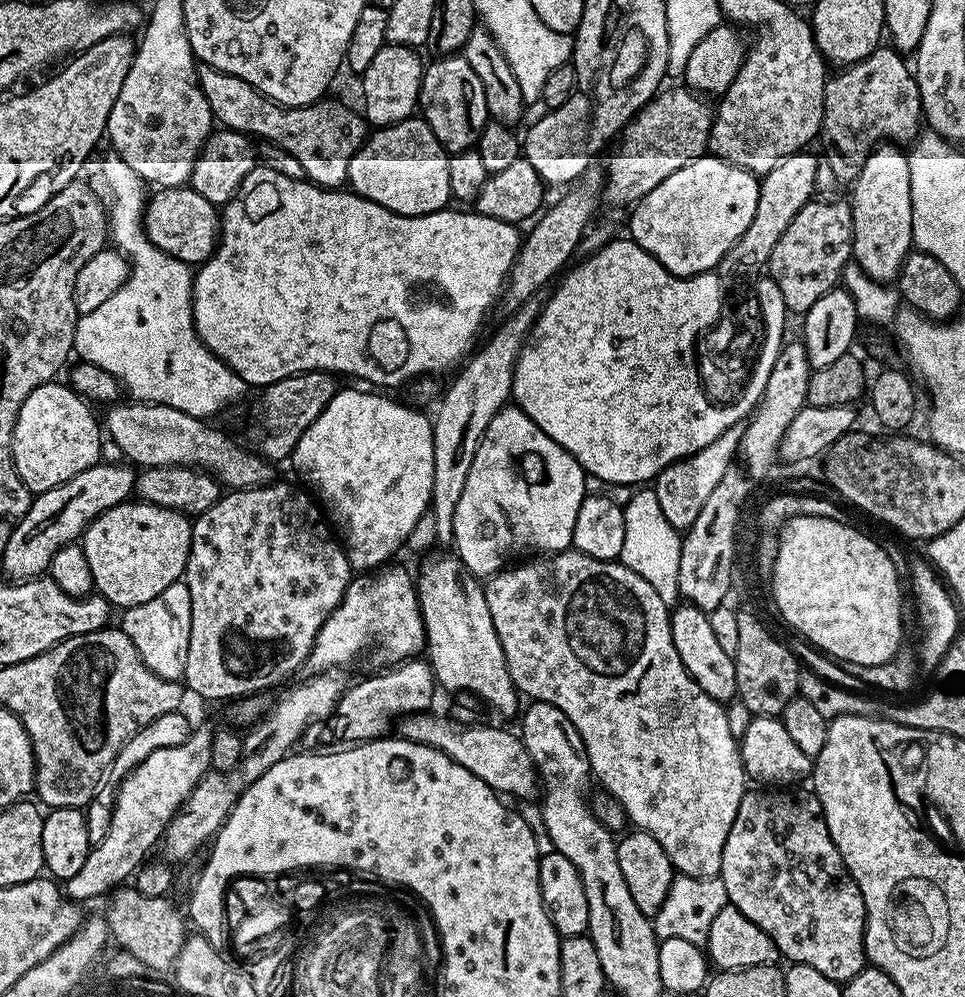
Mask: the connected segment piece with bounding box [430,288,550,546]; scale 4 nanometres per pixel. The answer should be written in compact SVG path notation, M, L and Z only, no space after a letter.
M548 288L535 291L522 304L513 309L499 326L494 336L465 361L455 373L456 378L445 392L432 418L434 442L434 486L432 487L431 513L436 520L436 541L439 545L452 544L454 510L465 490L473 458L479 453L485 430L494 417L507 405L512 384L515 385L515 368L519 352L531 335L542 309L550 295Z

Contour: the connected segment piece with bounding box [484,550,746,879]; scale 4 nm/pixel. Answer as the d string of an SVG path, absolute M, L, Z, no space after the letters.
M575 550L567 552L557 552L555 554L544 554L539 558L528 558L517 568L511 566L505 567L494 576L487 577L484 584L484 593L486 594L486 606L490 606L490 614L494 618L494 630L498 634L498 642L502 642L502 654L506 654L506 666L510 670L510 678L517 693L528 695L532 700L541 700L542 702L550 702L554 706L558 706L558 710L562 710L562 714L566 714L566 718L570 718L570 722L574 722L574 730L578 730L580 735L580 744L585 756L588 757L588 767L591 775L600 779L600 784L605 793L615 798L619 804L624 807L624 815L629 821L632 820L637 829L642 832L648 832L654 838L658 838L658 843L662 846L662 850L666 850L666 854L670 858L673 869L681 876L692 876L695 879L710 879L719 877L720 867L722 866L722 850L726 846L726 834L730 834L730 826L734 826L734 818L738 814L738 806L742 802L746 791L746 773L744 763L740 757L740 745L738 737L730 730L730 722L728 721L728 713L725 705L720 704L714 698L710 698L710 694L706 694L706 690L702 690L702 686L698 686L698 682L694 682L694 678L686 670L686 666L682 666L682 658L678 658L678 650L674 650L674 642L672 641L672 617L670 615L669 605L662 602L662 598L658 598L658 593L650 586L650 582L646 582L646 578L638 578L638 574L634 574L634 570L630 570L616 560L599 560L598 558L590 558L586 554Z

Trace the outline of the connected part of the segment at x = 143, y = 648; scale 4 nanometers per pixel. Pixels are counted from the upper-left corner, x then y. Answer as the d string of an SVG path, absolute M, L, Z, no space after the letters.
M177 582L166 586L158 598L150 598L150 602L142 602L142 606L123 609L124 616L118 621L119 627L134 642L134 650L146 662L158 678L179 681L186 670L186 654L190 650L190 590L188 585Z

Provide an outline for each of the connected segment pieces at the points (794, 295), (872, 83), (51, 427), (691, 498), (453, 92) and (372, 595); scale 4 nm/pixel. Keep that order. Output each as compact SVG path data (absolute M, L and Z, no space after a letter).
M811 199L798 210L786 234L778 238L768 259L767 275L782 290L789 313L803 314L832 288L840 284L842 270L852 260L852 206L847 199Z
M881 46L875 48L869 56L862 58L857 64L847 65L837 76L829 75L824 82L824 117L822 118L822 141L824 140L823 159L836 175L837 181L854 182L866 166L866 158L875 148L885 142L896 146L908 146L922 132L922 109L920 106L920 87L913 69L903 55L895 47Z
M49 382L38 386L22 402L12 435L12 461L31 492L39 494L65 484L74 474L97 463L100 456L102 428L88 407L89 401L72 391L67 383Z
M740 426L725 428L717 434L714 442L702 446L702 450L698 450L693 456L666 466L666 470L656 475L654 487L658 494L658 503L662 505L662 514L666 514L666 522L670 522L670 526L677 530L687 530L694 518L698 518L702 506L706 506L706 498L710 498L714 486L722 482L722 474L726 474L726 470L737 459L736 451L743 433L744 429Z
M462 54L442 56L433 61L433 64L429 63L425 67L420 87L418 108L422 113L422 119L430 126L430 130L434 130L434 138L438 138L445 152L455 154L475 149L476 139L482 134L490 119L486 106L486 90L482 90L482 81L479 80L478 74L474 74L474 66L470 66L470 62L466 62Z
M389 562L353 575L342 602L326 618L314 638L314 646L304 662L305 673L347 669L348 664L371 648L372 656L380 666L399 664L401 660L411 660L425 651L424 619L420 613L420 597L416 595L416 582L413 573L396 563Z

